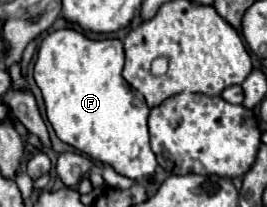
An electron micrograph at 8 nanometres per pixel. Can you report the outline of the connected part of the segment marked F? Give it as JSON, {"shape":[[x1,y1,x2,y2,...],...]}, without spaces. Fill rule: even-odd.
{"shape":[[59,29,41,41,33,77,43,93,47,119,63,143,93,161,111,165,135,183,153,181,157,159,149,147,149,107,123,79,123,63,125,55,119,39,91,41,75,29],[135,99,139,105,133,103]]}

